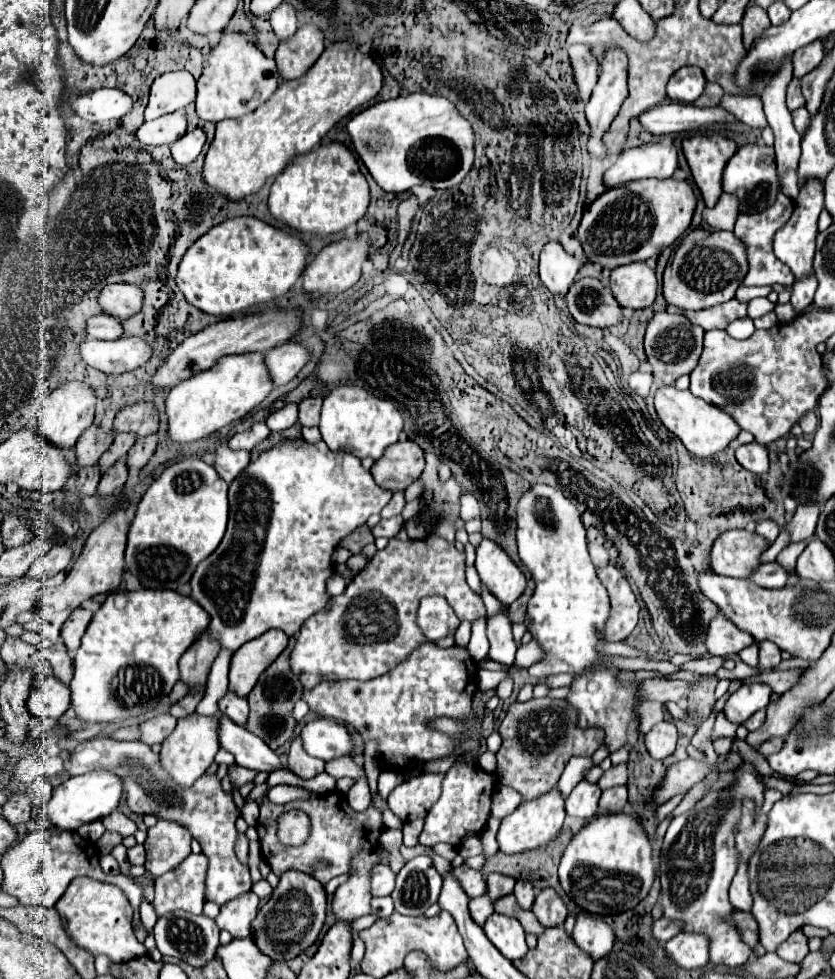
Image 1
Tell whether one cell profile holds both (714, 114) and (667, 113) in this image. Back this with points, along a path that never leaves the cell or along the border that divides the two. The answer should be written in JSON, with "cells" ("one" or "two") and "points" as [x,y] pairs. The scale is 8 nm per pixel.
{"cells":"one","points":[[668,114]]}

